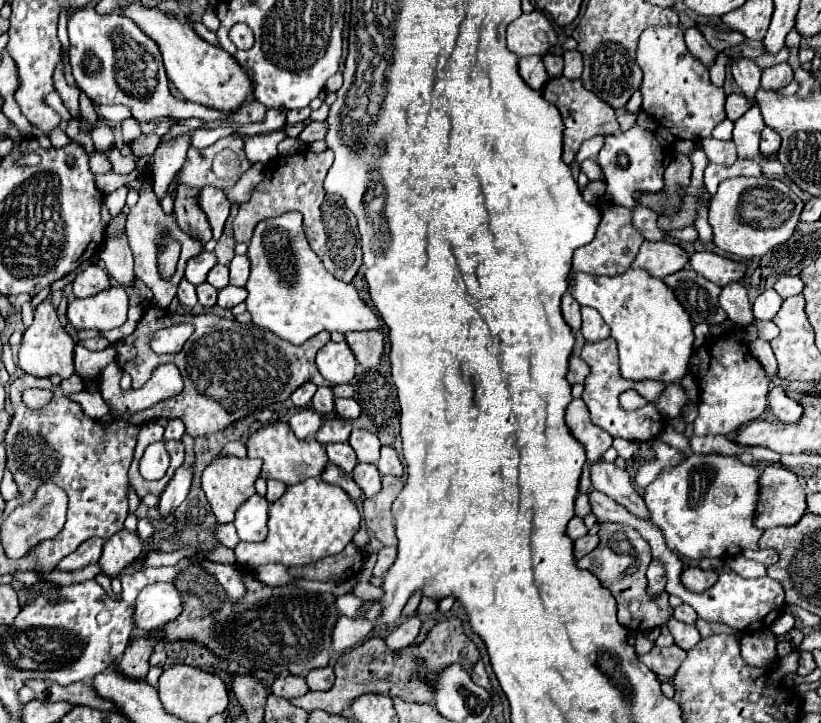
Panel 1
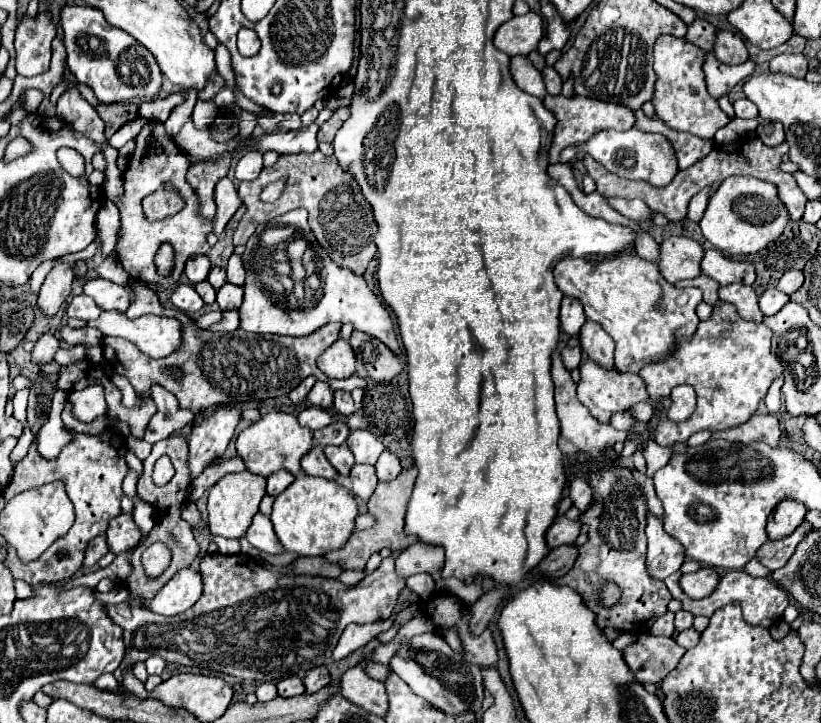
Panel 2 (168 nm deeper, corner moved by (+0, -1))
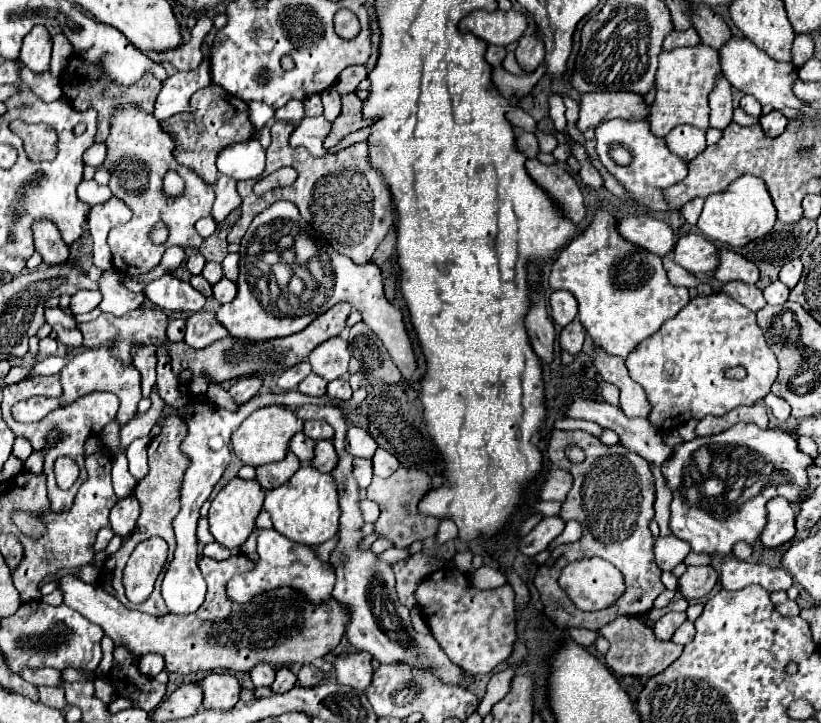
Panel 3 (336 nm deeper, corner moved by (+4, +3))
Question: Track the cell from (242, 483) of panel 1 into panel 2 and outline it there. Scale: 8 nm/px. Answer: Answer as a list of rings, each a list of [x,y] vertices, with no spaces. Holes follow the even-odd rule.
[[[249,470],[225,474],[223,478],[219,478],[209,490],[209,532],[223,538],[241,538],[249,528],[253,514],[259,510],[259,502],[265,496],[265,482],[267,480],[263,476],[251,474]]]

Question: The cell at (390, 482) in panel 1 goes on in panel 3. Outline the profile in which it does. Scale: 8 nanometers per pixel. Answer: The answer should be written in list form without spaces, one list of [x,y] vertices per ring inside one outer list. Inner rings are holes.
[[[401,466],[393,472],[391,478],[373,476],[371,486],[367,488],[367,498],[381,504],[381,516],[375,522],[375,532],[383,534],[383,538],[391,540],[397,548],[407,548],[417,540],[433,538],[437,534],[437,526],[441,520],[437,516],[429,516],[429,520],[427,520],[427,516],[417,510],[417,504],[433,488],[435,488],[435,484],[433,484],[431,476],[423,470],[417,470],[417,468],[403,468]]]

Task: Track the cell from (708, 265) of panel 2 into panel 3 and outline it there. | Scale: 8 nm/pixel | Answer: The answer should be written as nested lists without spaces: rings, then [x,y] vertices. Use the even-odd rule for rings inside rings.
[[[721,250],[715,278],[723,284],[731,280],[755,284],[759,280],[759,268],[753,262],[749,262],[747,258],[743,258],[741,254],[735,254],[733,250]]]

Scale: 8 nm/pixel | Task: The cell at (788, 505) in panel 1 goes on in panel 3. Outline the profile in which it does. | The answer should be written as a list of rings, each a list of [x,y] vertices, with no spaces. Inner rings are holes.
[[[773,498],[767,502],[767,524],[759,538],[765,548],[777,548],[795,538],[795,510],[789,500]]]

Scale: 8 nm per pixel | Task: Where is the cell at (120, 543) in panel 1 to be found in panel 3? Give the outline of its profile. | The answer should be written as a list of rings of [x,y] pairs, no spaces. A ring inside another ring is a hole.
[[[133,494],[127,496],[127,498],[121,498],[111,510],[111,516],[109,516],[111,528],[115,530],[115,534],[125,538],[133,532],[139,514],[141,514],[141,506],[139,506],[139,500]]]

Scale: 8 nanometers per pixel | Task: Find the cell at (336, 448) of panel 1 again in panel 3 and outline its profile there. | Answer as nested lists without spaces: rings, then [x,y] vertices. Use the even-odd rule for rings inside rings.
[[[319,440],[319,442],[315,442],[311,466],[317,468],[319,472],[331,472],[335,464],[337,464],[337,452],[333,450],[331,440]]]

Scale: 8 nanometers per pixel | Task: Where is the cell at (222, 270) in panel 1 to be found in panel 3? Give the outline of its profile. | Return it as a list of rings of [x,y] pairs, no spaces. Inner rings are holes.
[[[207,262],[201,274],[203,274],[203,276],[209,280],[209,284],[215,284],[215,282],[219,282],[219,280],[223,278],[221,264],[217,264],[217,262]]]

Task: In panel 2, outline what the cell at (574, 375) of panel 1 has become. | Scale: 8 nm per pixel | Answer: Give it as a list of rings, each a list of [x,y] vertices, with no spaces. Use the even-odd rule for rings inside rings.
[[[573,336],[573,338],[565,344],[565,348],[561,350],[561,356],[563,356],[563,366],[565,366],[569,372],[573,372],[575,368],[579,368],[581,360],[583,360],[583,352],[581,352],[579,338],[577,338],[577,336]]]

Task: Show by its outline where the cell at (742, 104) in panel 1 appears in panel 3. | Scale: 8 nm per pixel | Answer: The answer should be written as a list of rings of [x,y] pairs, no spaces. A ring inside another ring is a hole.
[[[743,96],[741,102],[739,102],[739,106],[741,106],[747,114],[751,114],[751,116],[755,116],[755,118],[761,118],[761,110],[763,110],[763,106],[757,102],[755,96]]]

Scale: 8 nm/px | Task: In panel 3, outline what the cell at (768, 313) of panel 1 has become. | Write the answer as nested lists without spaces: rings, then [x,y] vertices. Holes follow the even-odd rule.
[[[771,282],[765,290],[763,296],[767,300],[767,304],[783,304],[789,298],[789,288],[783,282]]]

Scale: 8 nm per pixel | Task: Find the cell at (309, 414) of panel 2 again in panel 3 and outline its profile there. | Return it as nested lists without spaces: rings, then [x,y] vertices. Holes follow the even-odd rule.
[[[301,406],[297,410],[299,418],[307,420],[325,420],[333,426],[335,436],[333,436],[333,446],[337,450],[339,462],[333,468],[331,476],[337,486],[339,494],[339,506],[341,506],[341,518],[339,518],[339,542],[335,550],[331,552],[331,564],[335,566],[337,572],[337,584],[333,588],[333,598],[349,612],[349,622],[345,636],[349,644],[361,652],[369,652],[377,662],[381,664],[391,664],[391,662],[409,662],[411,666],[431,666],[431,670],[443,680],[451,684],[465,684],[471,682],[473,676],[463,674],[457,664],[449,662],[447,654],[437,646],[437,640],[427,634],[417,634],[411,626],[409,620],[409,608],[405,608],[395,592],[395,576],[391,570],[389,562],[381,562],[375,552],[361,550],[359,544],[363,540],[361,526],[363,526],[363,512],[359,508],[359,486],[353,478],[353,456],[345,450],[345,434],[347,434],[347,420],[345,414],[339,408],[331,406]],[[341,556],[347,558],[341,560]]]

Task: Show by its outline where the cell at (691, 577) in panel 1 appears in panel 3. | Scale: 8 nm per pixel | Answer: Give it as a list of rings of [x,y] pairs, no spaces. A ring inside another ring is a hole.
[[[689,566],[679,578],[681,594],[687,600],[699,600],[707,596],[717,584],[717,572],[713,566]]]

